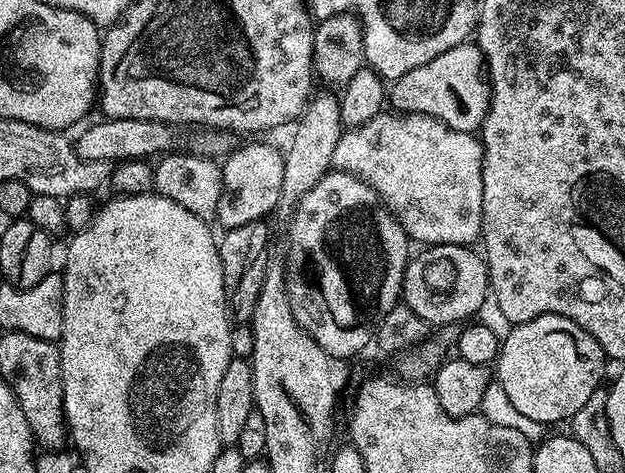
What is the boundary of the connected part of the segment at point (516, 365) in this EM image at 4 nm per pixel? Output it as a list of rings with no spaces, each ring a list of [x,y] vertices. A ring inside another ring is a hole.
[[[555,313],[540,315],[528,323],[513,326],[509,331],[511,333],[507,337],[505,334],[501,342],[496,362],[496,380],[504,387],[508,399],[512,399],[516,411],[528,415],[528,419],[536,419],[544,426],[553,426],[553,421],[569,422],[576,411],[580,411],[580,407],[584,407],[584,403],[588,403],[588,399],[599,392],[602,372],[608,366],[608,358],[600,343],[596,343],[588,331],[572,323],[572,319]]]

